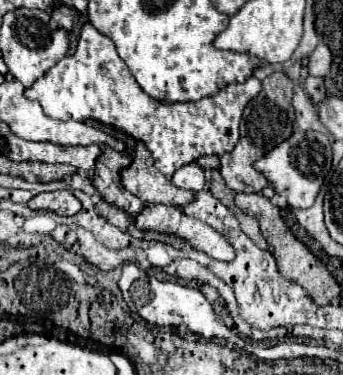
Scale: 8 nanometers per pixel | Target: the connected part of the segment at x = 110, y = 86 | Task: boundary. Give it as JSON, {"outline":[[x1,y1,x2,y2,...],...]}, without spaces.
{"outline":[[91,26,91,30,81,30,75,54,55,64,27,90,27,96,41,102,43,112,53,120,97,120,121,128,135,140,145,142,159,172,173,176,183,164,191,164,201,156,223,156,231,152,239,142,243,110,259,92,261,82,251,76,241,84,231,84,219,94,197,102,161,104,139,88,127,64,119,58,113,40]]}

